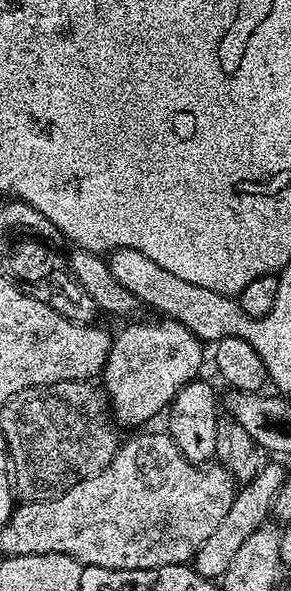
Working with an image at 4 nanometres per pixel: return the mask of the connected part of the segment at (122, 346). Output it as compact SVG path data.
M154 317L151 323L130 323L119 335L113 336L110 344L110 352L106 358L106 364L100 372L101 390L108 400L108 407L114 410L114 415L126 427L138 429L141 423L149 421L153 415L158 415L169 408L170 403L176 397L176 393L184 385L199 378L202 367L203 340L196 338L184 325L180 325L175 319Z

